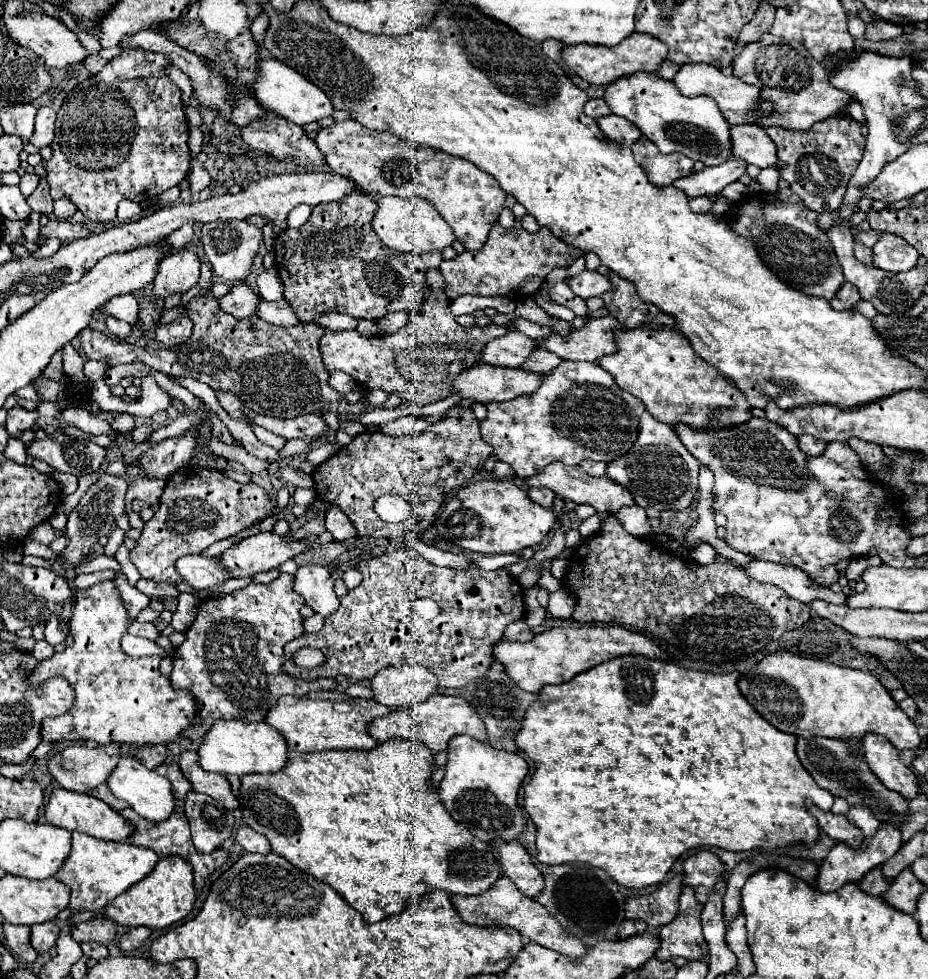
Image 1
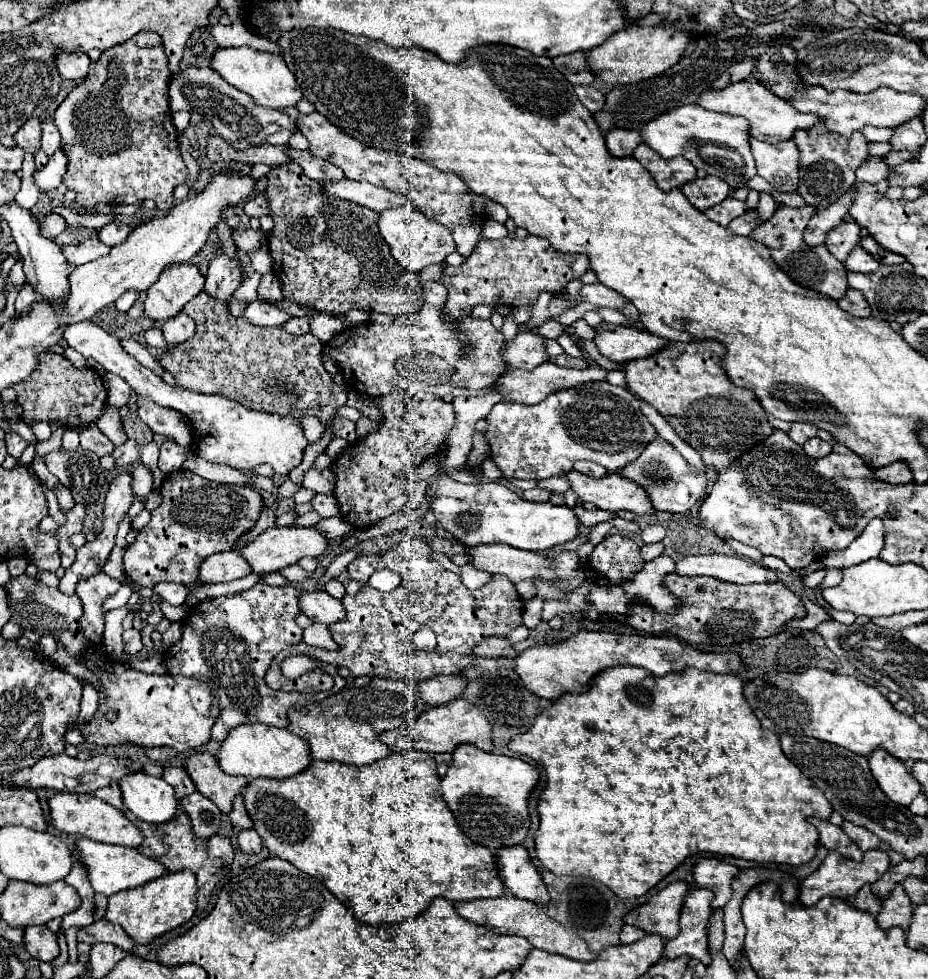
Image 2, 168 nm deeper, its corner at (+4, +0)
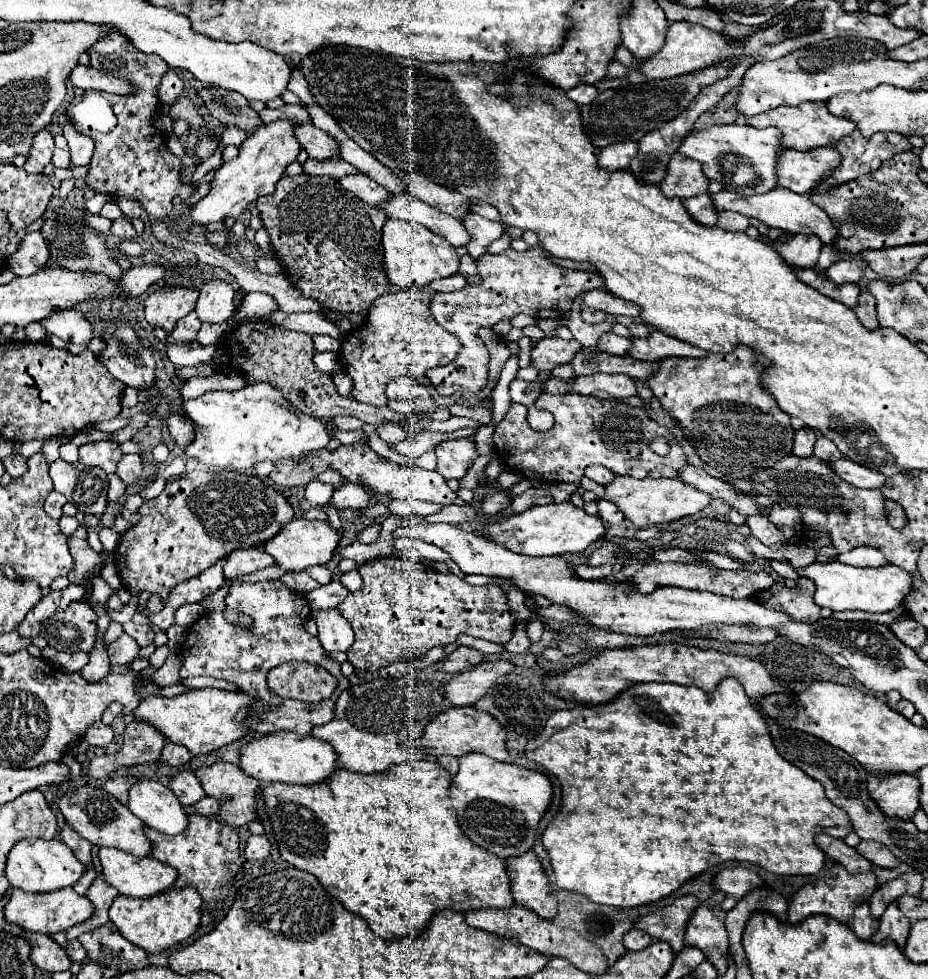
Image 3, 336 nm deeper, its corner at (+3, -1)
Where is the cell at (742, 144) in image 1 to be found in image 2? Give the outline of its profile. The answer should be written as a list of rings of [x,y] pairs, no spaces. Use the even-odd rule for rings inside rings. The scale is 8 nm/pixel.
[[[749,139],[749,145],[757,163],[757,175],[769,181],[775,191],[789,193],[797,189],[799,163],[797,163],[797,147],[791,141],[765,143]]]

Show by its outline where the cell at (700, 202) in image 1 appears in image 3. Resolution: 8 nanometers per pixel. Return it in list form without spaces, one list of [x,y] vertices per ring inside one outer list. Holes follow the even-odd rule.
[[[724,212],[724,214],[718,216],[718,224],[716,226],[724,228],[724,230],[730,230],[730,232],[744,232],[750,226],[750,222],[748,222],[748,218],[742,218],[742,214]]]

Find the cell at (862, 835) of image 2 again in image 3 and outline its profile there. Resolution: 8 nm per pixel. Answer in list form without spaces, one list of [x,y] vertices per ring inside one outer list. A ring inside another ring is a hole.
[[[860,842],[860,846],[856,848],[858,854],[862,854],[866,860],[870,860],[872,864],[880,866],[880,868],[896,868],[900,866],[900,860],[880,842]]]

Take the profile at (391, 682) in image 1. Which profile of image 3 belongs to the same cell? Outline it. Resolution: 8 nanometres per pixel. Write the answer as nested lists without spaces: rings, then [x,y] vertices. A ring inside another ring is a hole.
[[[498,658],[494,662],[484,662],[470,672],[456,674],[454,680],[446,684],[444,692],[454,706],[472,706],[488,692],[488,688],[496,682],[498,676],[508,674],[512,670],[514,670],[514,664],[510,660]]]

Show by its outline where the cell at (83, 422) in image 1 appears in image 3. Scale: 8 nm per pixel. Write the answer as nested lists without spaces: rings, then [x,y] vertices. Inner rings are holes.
[[[112,474],[112,476],[108,476],[108,480],[110,480],[110,492],[108,492],[108,502],[110,504],[114,504],[114,502],[118,502],[122,496],[124,496],[124,492],[126,492],[126,486],[122,486],[122,480],[116,476],[116,474]]]

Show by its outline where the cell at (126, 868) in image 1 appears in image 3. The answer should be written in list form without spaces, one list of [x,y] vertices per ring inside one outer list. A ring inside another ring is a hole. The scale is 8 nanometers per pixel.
[[[100,848],[98,854],[102,868],[104,868],[104,878],[110,886],[114,886],[120,894],[132,896],[132,898],[150,898],[156,894],[162,894],[170,886],[174,886],[178,872],[172,866],[166,866],[162,862],[156,862],[156,858],[146,856],[146,858],[136,858],[132,854],[120,852],[116,848]]]

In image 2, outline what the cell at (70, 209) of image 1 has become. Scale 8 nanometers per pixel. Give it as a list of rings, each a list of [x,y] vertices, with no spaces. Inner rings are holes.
[[[49,213],[43,221],[41,221],[41,233],[47,239],[55,239],[59,233],[63,233],[67,229],[67,221],[57,215],[57,213]]]

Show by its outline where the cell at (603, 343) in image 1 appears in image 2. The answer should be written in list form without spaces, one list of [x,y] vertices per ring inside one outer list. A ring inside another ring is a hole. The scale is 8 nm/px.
[[[601,323],[599,327],[595,327],[593,341],[599,353],[615,363],[649,357],[651,353],[655,353],[655,349],[661,349],[661,345],[669,345],[667,339],[657,337],[645,329],[611,323]]]

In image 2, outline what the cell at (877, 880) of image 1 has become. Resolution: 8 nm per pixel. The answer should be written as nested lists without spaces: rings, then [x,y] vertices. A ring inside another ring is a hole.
[[[865,885],[855,895],[855,907],[861,909],[861,911],[869,911],[871,915],[877,915],[879,909],[881,909],[881,899],[877,895],[873,895],[873,891],[871,891],[869,885]]]

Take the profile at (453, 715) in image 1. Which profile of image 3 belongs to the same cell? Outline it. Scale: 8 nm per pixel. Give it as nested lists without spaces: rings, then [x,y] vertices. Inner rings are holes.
[[[466,706],[466,708],[450,708],[442,714],[438,714],[438,718],[434,718],[424,732],[426,742],[424,748],[420,748],[422,752],[430,754],[430,756],[440,756],[440,754],[448,754],[448,756],[464,756],[468,752],[480,752],[486,754],[494,760],[500,762],[512,762],[508,750],[506,750],[506,730],[498,724],[496,718],[492,718],[490,714],[476,710],[474,706]]]

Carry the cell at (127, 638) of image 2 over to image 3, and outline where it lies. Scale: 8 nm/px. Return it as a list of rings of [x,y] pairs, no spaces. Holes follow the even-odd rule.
[[[122,634],[116,642],[112,642],[108,646],[108,656],[110,656],[110,664],[116,666],[116,664],[128,664],[136,658],[140,646],[136,644],[134,638],[130,638],[128,634]]]

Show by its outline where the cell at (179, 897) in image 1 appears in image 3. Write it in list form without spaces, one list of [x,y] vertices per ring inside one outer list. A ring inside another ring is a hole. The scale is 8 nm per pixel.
[[[170,888],[146,900],[144,898],[136,900],[130,896],[116,896],[110,906],[110,922],[132,944],[144,948],[148,954],[160,954],[172,948],[174,944],[184,942],[196,932],[200,924],[200,916],[202,916],[200,906],[202,906],[202,898],[198,898],[198,892],[192,888],[186,888],[186,890]]]

